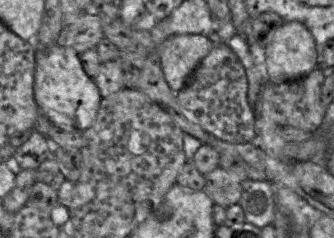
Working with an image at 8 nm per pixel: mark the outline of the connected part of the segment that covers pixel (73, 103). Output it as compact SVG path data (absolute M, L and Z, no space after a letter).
M58 44L36 52L34 98L51 123L81 132L94 123L102 100L99 88L85 72L79 54L71 47Z

